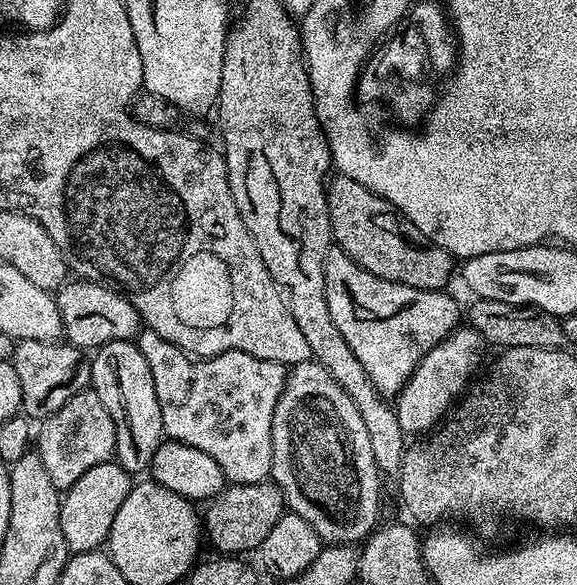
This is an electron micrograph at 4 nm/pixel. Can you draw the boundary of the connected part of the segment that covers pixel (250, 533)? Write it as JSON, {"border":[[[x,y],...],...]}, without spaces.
{"border":[[[265,480],[256,484],[229,484],[223,488],[204,511],[204,533],[207,540],[222,555],[244,555],[252,549],[257,550],[268,537],[268,532],[286,511],[283,493],[278,485]]]}

